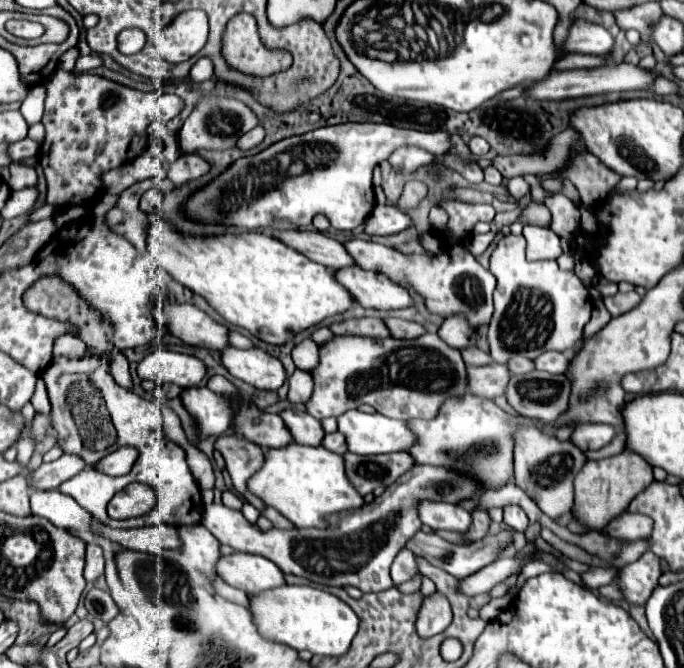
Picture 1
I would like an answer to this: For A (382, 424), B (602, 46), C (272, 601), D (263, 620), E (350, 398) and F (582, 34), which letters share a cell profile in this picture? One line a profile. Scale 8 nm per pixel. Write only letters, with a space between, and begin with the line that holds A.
A
B F
C D
E

